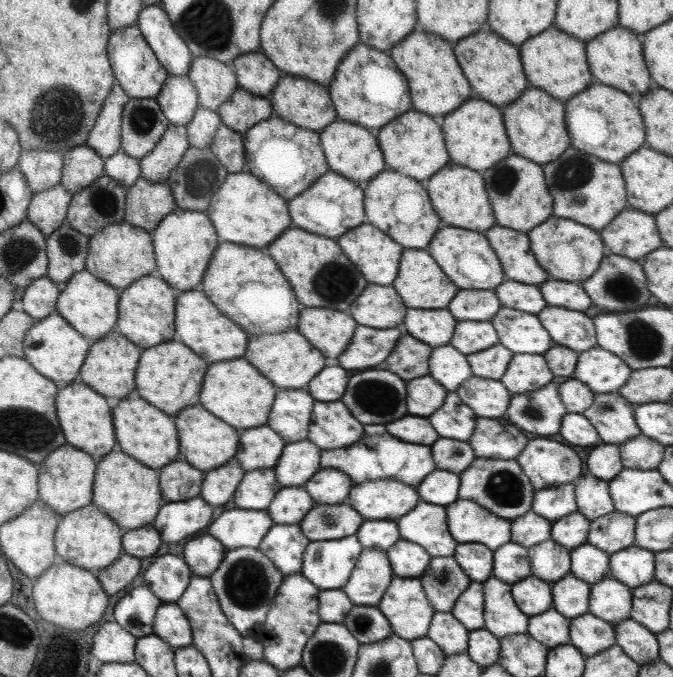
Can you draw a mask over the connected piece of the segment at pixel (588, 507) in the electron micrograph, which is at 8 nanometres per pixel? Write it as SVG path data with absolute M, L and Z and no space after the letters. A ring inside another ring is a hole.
M589 472L581 474L574 482L576 512L587 521L614 512L608 492L607 481L599 480Z

